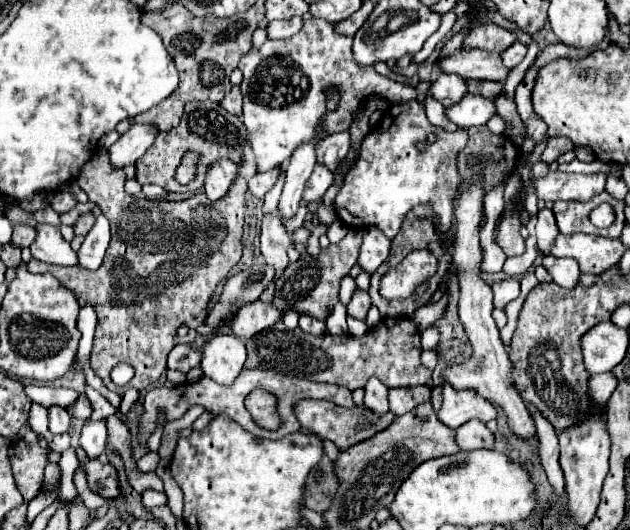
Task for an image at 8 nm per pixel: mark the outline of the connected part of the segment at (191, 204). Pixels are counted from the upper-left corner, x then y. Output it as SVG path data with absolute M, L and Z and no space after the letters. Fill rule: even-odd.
M104 148L82 166L76 182L110 220L112 240L102 266L90 272L78 266L36 264L32 258L28 270L34 274L50 270L66 288L78 294L80 304L88 300L96 308L98 324L90 358L94 372L112 392L124 394L128 388L136 388L142 394L150 384L160 380L166 370L166 358L174 348L174 336L180 324L168 324L168 320L200 322L210 294L242 256L240 240L246 210L246 182L238 178L234 190L222 202L210 202L204 194L196 194L184 202L152 202L124 192L126 176L122 170L110 166ZM134 278L140 278L138 286L152 290L152 296L140 304L134 304ZM120 362L136 370L126 386L116 386L110 378L112 368Z

